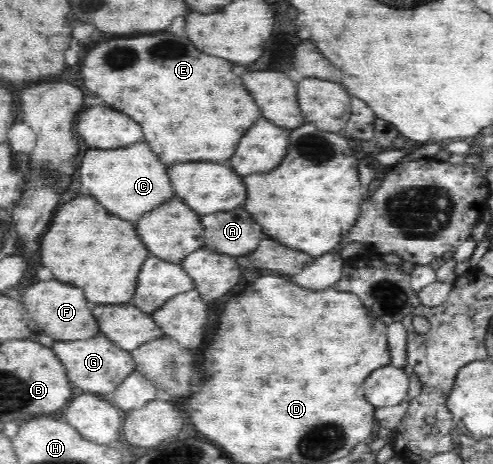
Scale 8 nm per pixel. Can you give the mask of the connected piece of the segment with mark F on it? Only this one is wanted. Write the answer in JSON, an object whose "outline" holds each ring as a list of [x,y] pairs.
{"outline":[[[38,281],[28,285],[22,291],[23,308],[33,325],[40,325],[42,331],[55,340],[81,340],[100,335],[96,327],[96,320],[92,321],[90,305],[84,299],[84,293],[78,291],[78,287],[64,285],[60,281]]]}

